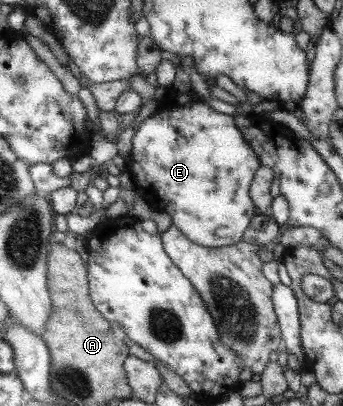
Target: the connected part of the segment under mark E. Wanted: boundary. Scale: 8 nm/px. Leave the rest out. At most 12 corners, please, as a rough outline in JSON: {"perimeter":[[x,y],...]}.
{"perimeter":[[158,110],[121,164],[193,243],[242,242],[262,164],[234,116]]}

